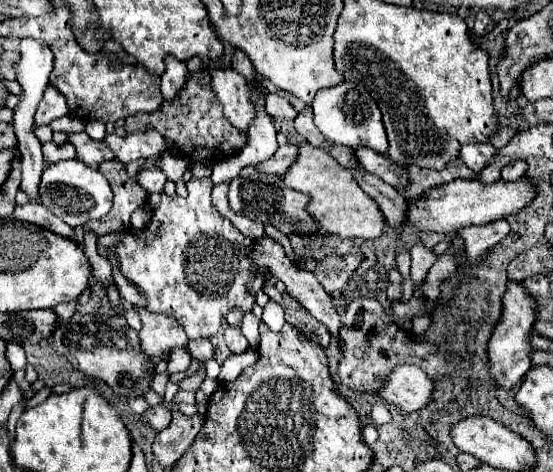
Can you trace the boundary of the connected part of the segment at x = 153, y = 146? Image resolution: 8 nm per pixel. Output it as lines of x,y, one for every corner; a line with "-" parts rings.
156,131
128,133
126,137
118,137
112,133
112,135
106,135
104,141
110,147
110,151
116,155
116,159
122,163
146,159
148,155
158,155
166,149
164,137

